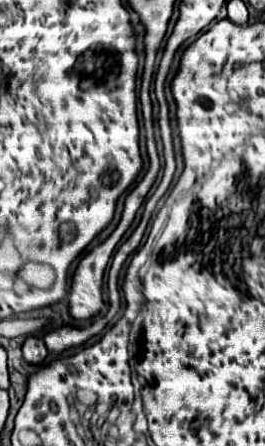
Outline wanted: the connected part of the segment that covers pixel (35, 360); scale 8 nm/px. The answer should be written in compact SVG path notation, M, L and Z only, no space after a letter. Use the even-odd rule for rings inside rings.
M28 336L26 342L22 344L22 354L24 354L24 360L28 364L42 364L48 356L48 350L44 346L44 342L36 336Z

